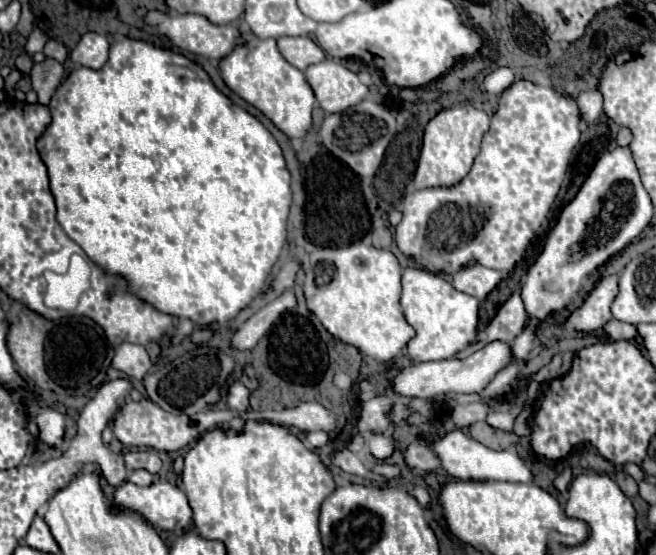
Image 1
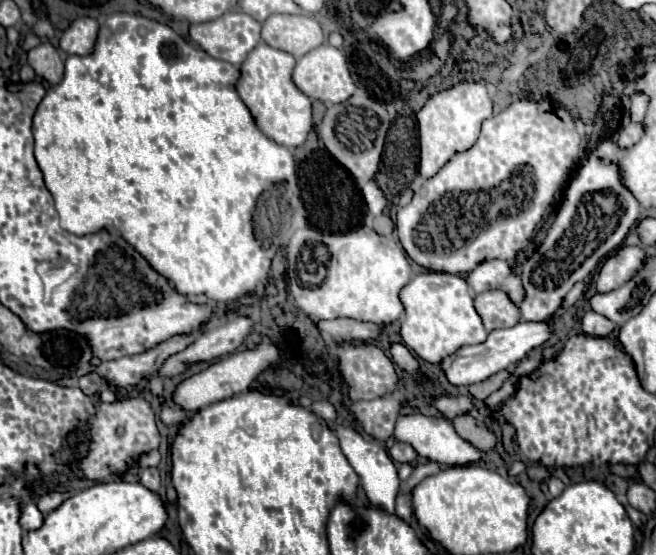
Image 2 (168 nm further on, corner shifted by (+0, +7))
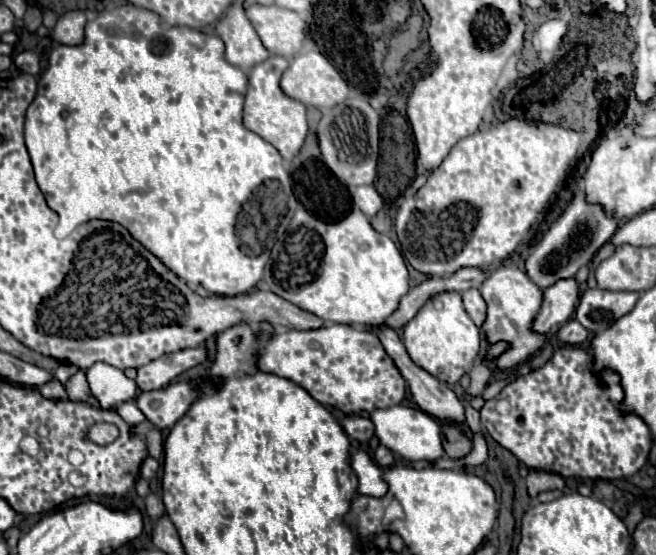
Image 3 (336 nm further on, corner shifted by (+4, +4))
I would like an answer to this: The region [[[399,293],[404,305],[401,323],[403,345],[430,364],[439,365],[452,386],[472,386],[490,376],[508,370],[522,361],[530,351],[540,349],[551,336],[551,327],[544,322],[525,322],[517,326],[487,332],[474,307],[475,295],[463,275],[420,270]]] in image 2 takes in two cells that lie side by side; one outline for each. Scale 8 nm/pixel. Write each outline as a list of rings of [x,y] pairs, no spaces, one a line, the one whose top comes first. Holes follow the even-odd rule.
[[[420,270],[399,293],[404,305],[401,323],[403,345],[430,364],[439,365],[446,355],[454,354],[462,346],[481,344],[488,333],[480,314],[474,307],[475,295],[463,275]]]
[[[521,319],[517,326],[496,329],[488,333],[486,341],[481,344],[462,346],[454,354],[446,355],[439,362],[441,372],[452,386],[472,386],[482,383],[490,376],[508,370],[522,361],[530,351],[540,349],[551,336],[551,327],[544,322],[525,322]]]

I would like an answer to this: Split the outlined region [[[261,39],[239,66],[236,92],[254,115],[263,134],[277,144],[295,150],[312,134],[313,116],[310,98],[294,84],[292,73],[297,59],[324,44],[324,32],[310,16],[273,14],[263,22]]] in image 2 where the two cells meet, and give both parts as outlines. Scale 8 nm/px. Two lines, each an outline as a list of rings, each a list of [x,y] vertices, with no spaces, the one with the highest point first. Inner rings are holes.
[[[273,14],[263,22],[261,39],[272,48],[299,59],[324,44],[324,32],[310,16]]]
[[[260,41],[239,66],[239,77],[235,82],[238,96],[254,115],[261,132],[291,150],[304,145],[313,129],[310,98],[293,82],[296,61],[291,54]]]

